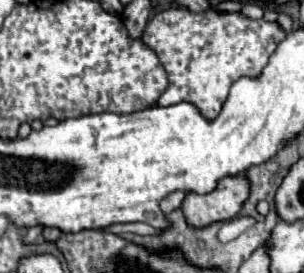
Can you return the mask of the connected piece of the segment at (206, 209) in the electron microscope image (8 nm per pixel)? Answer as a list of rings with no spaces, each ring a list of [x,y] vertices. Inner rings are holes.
[[[244,175],[224,177],[218,189],[210,193],[186,193],[182,211],[194,227],[206,227],[214,221],[234,219],[250,197],[250,181]]]

